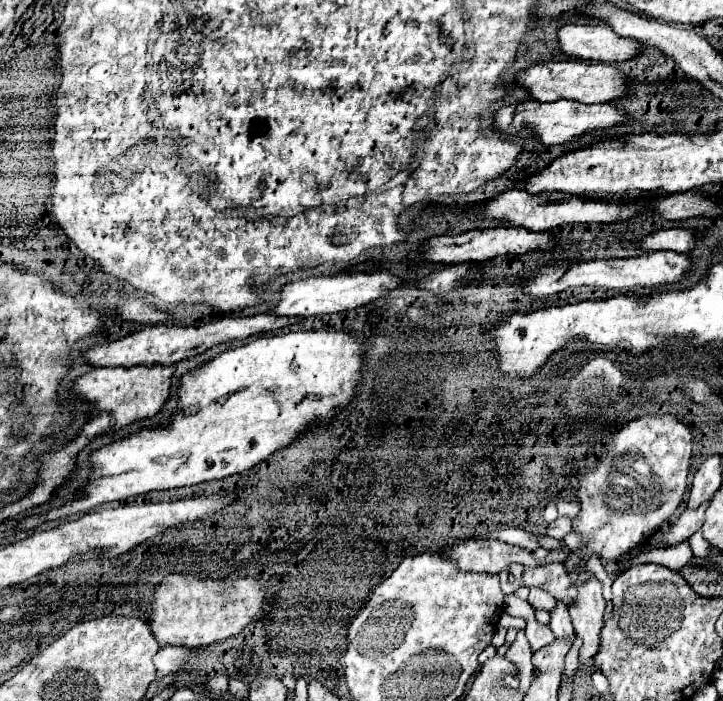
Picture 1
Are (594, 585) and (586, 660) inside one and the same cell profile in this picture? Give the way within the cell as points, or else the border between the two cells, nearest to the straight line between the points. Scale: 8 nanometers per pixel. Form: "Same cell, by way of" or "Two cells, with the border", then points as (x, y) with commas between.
Same cell, by way of (589, 600), (584, 655)

